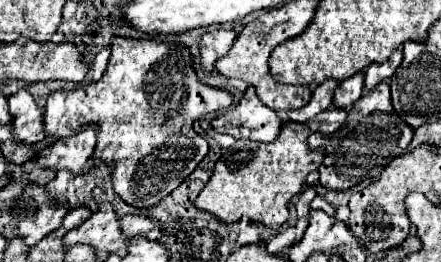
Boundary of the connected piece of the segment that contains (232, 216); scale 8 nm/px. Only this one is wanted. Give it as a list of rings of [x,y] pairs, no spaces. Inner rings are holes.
[[[284,123],[274,143],[236,141],[218,159],[210,181],[196,197],[196,207],[228,225],[248,217],[252,223],[262,223],[270,229],[282,227],[288,221],[290,199],[302,191],[308,173],[316,169],[314,163],[300,163],[302,139],[296,139],[300,133],[310,135],[310,127],[306,123]]]

